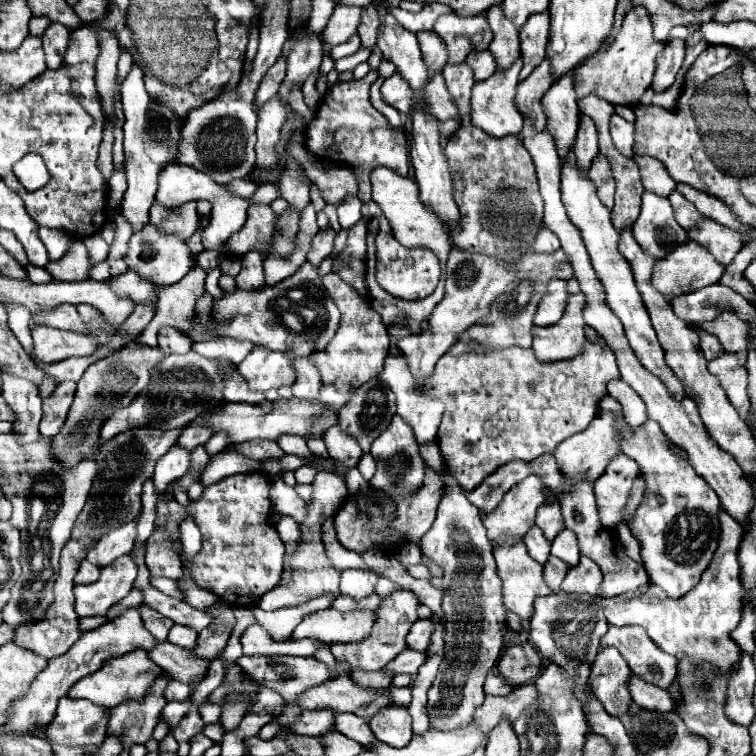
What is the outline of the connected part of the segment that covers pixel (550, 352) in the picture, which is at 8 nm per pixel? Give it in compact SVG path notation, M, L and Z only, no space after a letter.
M574 294L568 298L568 306L564 310L564 316L560 322L546 326L546 328L534 328L532 330L532 350L536 352L536 358L544 362L574 358L584 352L584 320L582 310L586 306L586 296Z

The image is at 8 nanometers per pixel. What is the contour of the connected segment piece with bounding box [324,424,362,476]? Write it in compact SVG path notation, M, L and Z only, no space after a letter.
M340 424L332 426L332 430L328 430L328 434L324 434L324 442L328 448L328 454L340 462L340 476L344 468L352 468L358 464L362 450L358 446L358 442L354 438L348 438L348 434L344 434L344 430L340 430Z

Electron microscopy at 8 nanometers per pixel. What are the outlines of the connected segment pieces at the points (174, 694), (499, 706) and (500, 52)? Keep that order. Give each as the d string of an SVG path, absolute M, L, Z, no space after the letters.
M170 680L166 690L164 690L164 698L170 701L184 702L190 698L190 686L184 686L182 682L176 682L176 680Z
M514 686L506 696L486 696L484 704L474 712L474 722L488 734L502 718L514 722L532 702L536 702L538 690L536 686Z
M498 4L486 12L486 18L494 34L488 50L494 54L498 68L508 68L516 58L520 58L518 30L512 26L512 22L508 22L508 18L504 18L504 12Z

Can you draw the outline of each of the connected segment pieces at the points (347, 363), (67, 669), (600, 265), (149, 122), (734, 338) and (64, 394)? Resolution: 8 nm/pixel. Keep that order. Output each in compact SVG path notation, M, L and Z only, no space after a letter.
M336 272L326 274L322 278L322 284L326 284L324 288L342 312L342 318L330 344L324 350L312 352L312 360L322 374L322 382L336 384L336 388L340 390L344 390L346 386L360 386L380 374L380 366L390 348L388 330L382 324L380 316L372 310L370 302L366 302L350 284L342 282Z
M130 608L124 614L116 616L114 620L108 620L106 624L82 632L80 640L72 644L72 648L62 654L56 656L52 660L48 660L48 666L36 676L36 680L30 684L30 690L24 698L16 700L12 706L12 712L8 716L6 722L6 730L8 732L28 732L34 724L48 724L54 716L56 710L56 702L70 690L70 686L74 682L78 682L80 678L84 678L86 674L92 674L100 668L100 664L110 658L110 656L120 656L130 652L132 648L144 648L150 650L156 644L156 640L152 638L152 634L144 628L142 618L138 614L138 608Z
M566 156L566 158L560 158L560 164L562 164L562 174L560 174L560 192L562 192L562 202L564 202L564 208L566 208L566 214L568 218L572 220L572 224L580 230L582 234L582 240L586 244L586 250L590 254L590 260L592 260L592 266L594 266L594 272L596 276L600 278L604 290L606 290L606 302L610 306L610 310L618 316L618 320L622 322L624 326L624 334L632 346L632 350L636 352L638 360L642 362L642 366L652 372L654 376L658 376L666 386L668 390L674 394L674 396L680 396L684 394L684 388L682 388L682 382L668 370L666 362L664 362L664 350L660 348L658 340L656 340L656 334L652 330L652 324L648 320L648 312L644 310L644 302L640 298L640 292L636 290L636 284L634 284L634 278L632 278L632 270L628 266L628 262L624 260L624 256L618 252L618 230L612 226L612 220L610 220L610 210L598 200L598 194L596 194L596 186L594 182L588 178L588 172L582 170L576 160L572 156Z
M134 64L132 72L122 82L122 108L124 108L124 172L128 176L128 190L124 192L120 212L132 222L134 232L148 222L148 210L154 202L158 190L158 176L166 164L170 164L178 154L180 130L184 120L180 120L172 108L158 104L144 88L142 70Z
M722 310L710 322L698 322L694 326L714 334L720 340L720 344L724 346L726 352L734 352L734 354L740 356L742 364L746 362L746 352L748 352L746 332L748 332L748 326L746 326L744 320L740 320L740 316L734 310Z
M65 380L56 386L54 393L42 400L43 413L66 418L74 399L76 383Z

